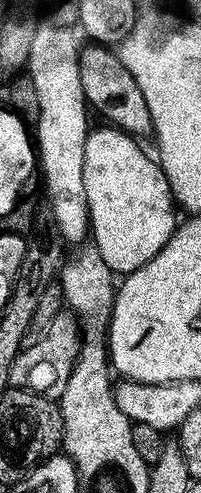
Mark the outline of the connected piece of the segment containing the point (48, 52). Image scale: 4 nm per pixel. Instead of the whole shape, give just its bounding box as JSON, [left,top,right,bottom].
[26,22,90,246]

